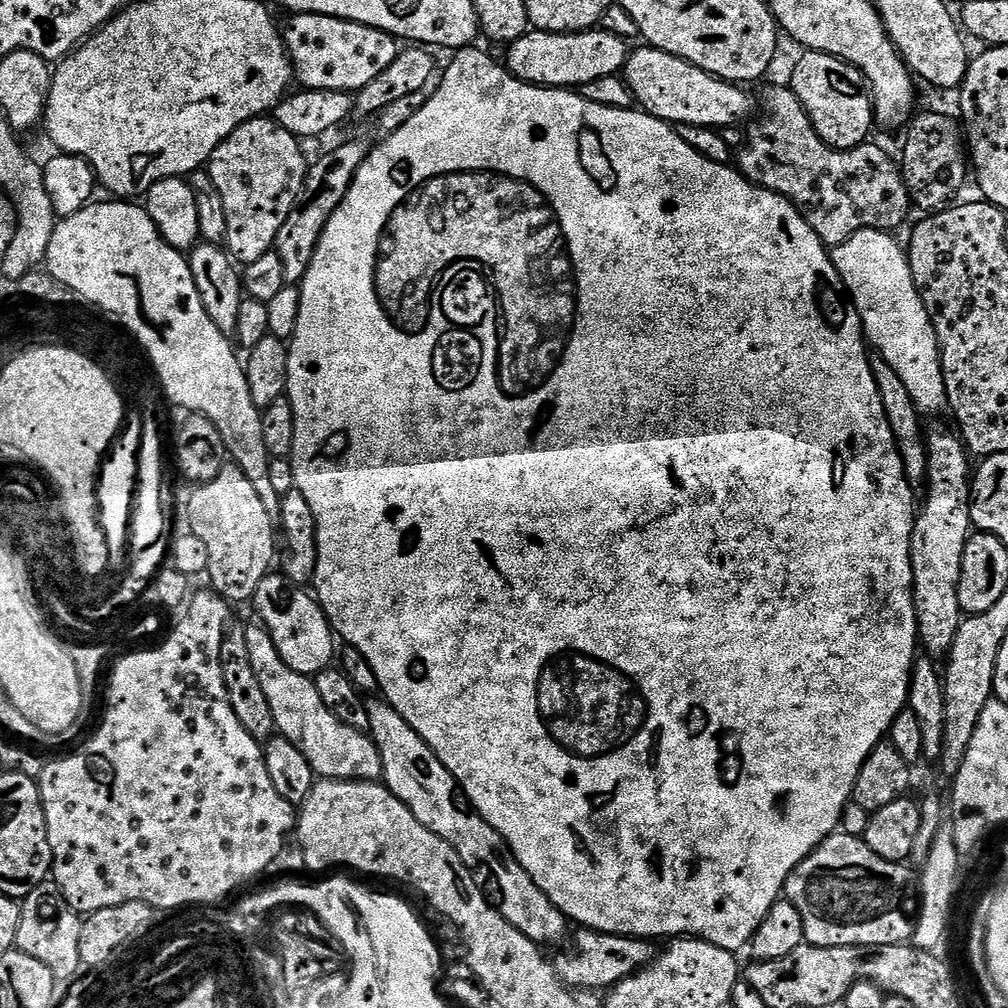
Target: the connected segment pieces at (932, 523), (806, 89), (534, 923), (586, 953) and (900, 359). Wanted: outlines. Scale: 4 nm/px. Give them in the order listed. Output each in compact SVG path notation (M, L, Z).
M929 431L926 443L928 497L922 500L912 535L912 597L916 600L916 626L923 651L933 658L944 658L962 621L958 586L966 542L974 528L970 468L968 472L970 456L956 434Z
M811 50L805 51L803 55L792 68L790 87L798 102L802 102L818 138L822 138L822 142L826 142L831 148L837 148L839 152L859 148L871 137L868 135L871 134L872 128L874 129L876 118L876 111L872 109L872 89L868 86L868 79L853 64L848 64L836 56Z
M377 698L369 699L367 706L370 718L368 732L382 758L382 780L386 787L410 809L414 818L422 822L422 826L426 826L426 830L450 842L464 865L473 870L485 868L492 875L492 880L500 891L499 910L506 922L510 922L510 926L526 934L526 938L530 938L535 944L547 946L558 943L570 927L568 917L558 910L558 906L554 906L554 902L550 902L550 898L546 898L546 894L542 894L542 890L538 890L534 878L530 878L528 871L520 865L502 834L498 834L498 830L494 830L490 822L480 817L450 770L442 766L434 750L426 746L422 737L408 725L402 714L398 714L398 710L394 710L392 704L383 698Z
M581 927L579 931L572 949L554 960L557 976L572 990L577 990L576 988L611 989L626 977L648 967L658 955L658 948L655 948L652 945L655 943L648 938L615 936L609 932L595 932L593 928L585 927Z
M865 230L835 245L830 255L864 324L867 343L890 362L890 370L902 378L902 386L910 390L917 412L925 417L936 416L948 408L940 340L926 306L920 303L920 292L908 265L907 251L901 241L899 244L892 236L895 235L884 230Z

